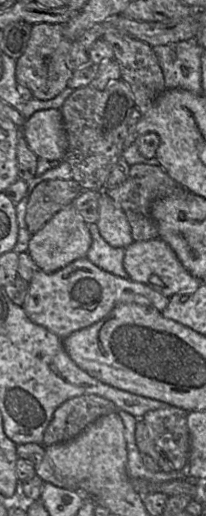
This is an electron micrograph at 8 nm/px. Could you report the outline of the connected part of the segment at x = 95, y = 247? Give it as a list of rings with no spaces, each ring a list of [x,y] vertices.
[[[89,223],[92,243],[86,258],[100,269],[122,278],[129,278],[123,266],[125,248],[109,245],[101,236],[96,223]]]

